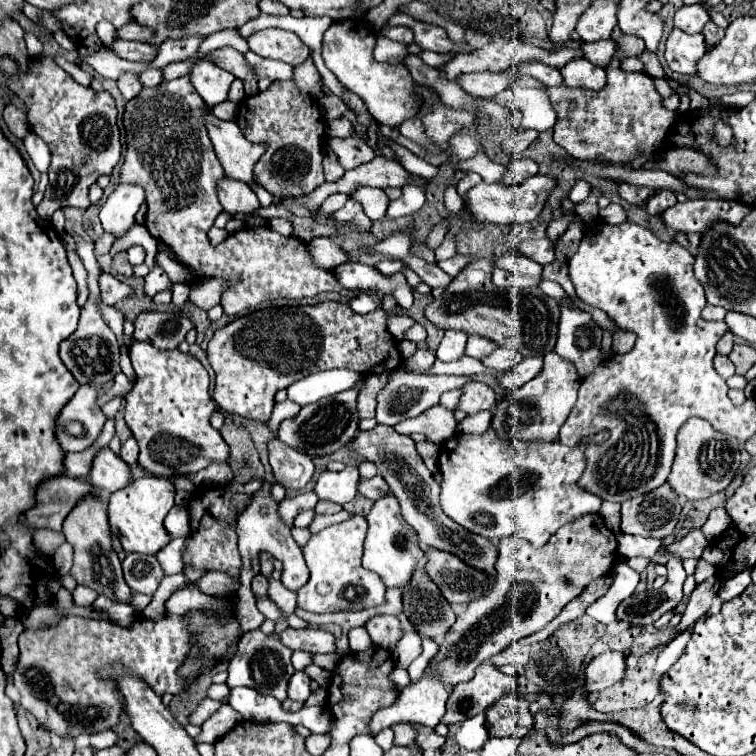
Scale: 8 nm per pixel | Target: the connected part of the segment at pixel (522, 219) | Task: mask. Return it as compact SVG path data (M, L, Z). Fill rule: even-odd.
M537 174L529 180L525 180L517 188L509 188L505 184L485 184L485 182L481 182L479 186L475 186L467 192L465 208L469 208L469 212L473 212L473 216L477 216L485 222L491 222L491 224L505 224L505 226L525 224L525 222L535 220L543 212L547 198L553 192L553 188L555 188L555 178L551 178L549 174Z

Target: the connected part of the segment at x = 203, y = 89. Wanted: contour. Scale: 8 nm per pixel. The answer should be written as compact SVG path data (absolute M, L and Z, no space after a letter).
M209 58L197 60L197 64L193 64L189 76L191 76L191 84L193 84L195 92L203 98L203 102L209 108L227 100L229 86L235 80L235 76L231 72L225 72L223 68L213 64L213 60L209 60Z

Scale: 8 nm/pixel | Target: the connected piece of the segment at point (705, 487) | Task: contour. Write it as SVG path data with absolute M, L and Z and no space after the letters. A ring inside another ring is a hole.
M689 418L677 432L677 450L675 450L675 460L667 482L677 494L689 500L709 498L711 494L717 494L731 484L741 464L739 456L741 456L739 440L713 430L711 424L701 418Z

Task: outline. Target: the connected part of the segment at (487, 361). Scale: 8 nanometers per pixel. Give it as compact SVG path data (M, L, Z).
M497 348L487 358L483 358L483 364L491 366L495 370L507 372L507 370L515 368L521 360L523 360L523 356L519 352L515 352L515 350L511 350L511 348Z

